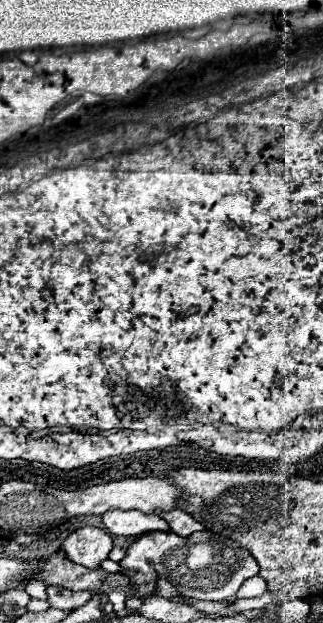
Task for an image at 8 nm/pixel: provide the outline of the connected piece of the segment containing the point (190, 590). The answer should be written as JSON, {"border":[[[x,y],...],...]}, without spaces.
{"border":[[[145,532],[141,534],[129,548],[125,558],[119,562],[121,570],[137,570],[137,572],[155,572],[157,578],[167,578],[179,594],[187,596],[187,598],[199,598],[199,600],[229,600],[231,596],[235,596],[235,592],[239,590],[239,586],[243,584],[243,580],[255,576],[259,572],[257,560],[245,550],[241,548],[237,542],[229,540],[229,538],[219,538],[213,532],[193,532],[189,536],[179,536],[175,532]]]}

